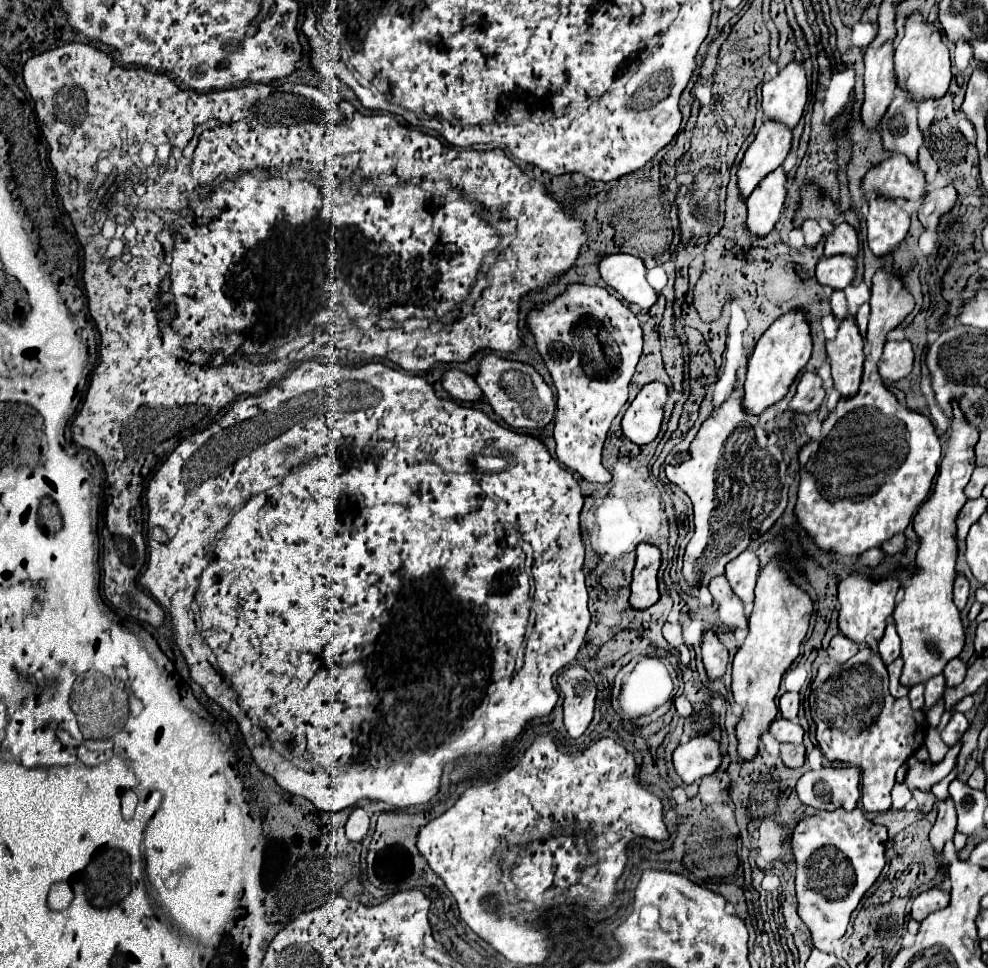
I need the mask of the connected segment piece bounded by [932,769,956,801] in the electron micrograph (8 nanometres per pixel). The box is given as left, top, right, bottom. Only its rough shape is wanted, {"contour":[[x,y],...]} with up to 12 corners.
{"contour":[[956,769],[944,777],[932,793],[938,801],[948,799],[948,785],[956,779]]}

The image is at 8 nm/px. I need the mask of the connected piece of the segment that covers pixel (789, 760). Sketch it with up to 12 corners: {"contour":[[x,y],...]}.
{"contour":[[780,745],[786,767],[802,767],[804,745]]}

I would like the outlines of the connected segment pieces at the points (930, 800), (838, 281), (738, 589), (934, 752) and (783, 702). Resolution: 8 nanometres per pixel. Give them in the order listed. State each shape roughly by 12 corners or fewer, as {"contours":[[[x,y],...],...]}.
{"contours":[[[912,791],[918,809],[930,813],[936,801],[932,793],[922,795],[920,791]],[[850,255],[822,257],[816,279],[844,289],[856,277]],[[752,551],[726,565],[726,579],[738,599],[754,601],[760,567]],[[928,729],[924,743],[932,763],[944,759],[948,747],[936,729]],[[798,693],[780,697],[780,713],[784,719],[796,719]]]}

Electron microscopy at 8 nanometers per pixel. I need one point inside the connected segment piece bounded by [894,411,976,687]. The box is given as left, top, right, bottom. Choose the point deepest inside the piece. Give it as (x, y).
(928, 623)

